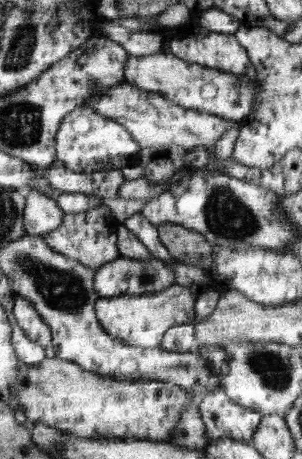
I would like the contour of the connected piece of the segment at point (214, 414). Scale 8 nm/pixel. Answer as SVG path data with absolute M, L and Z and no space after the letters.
M220 388L204 396L200 410L205 420L206 436L212 442L228 437L251 443L263 416L258 410L234 403Z

